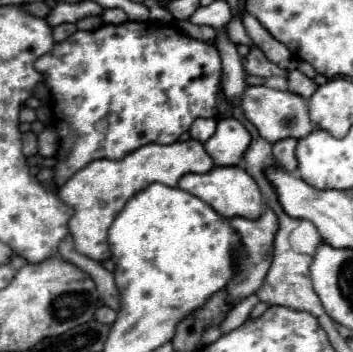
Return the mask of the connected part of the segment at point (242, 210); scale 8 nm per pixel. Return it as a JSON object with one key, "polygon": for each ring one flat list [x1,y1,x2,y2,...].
{"polygon":[[215,166,207,174,185,174,179,180,179,188,195,194,225,218,241,216,241,218,255,220,263,212,263,196,257,182,243,168,237,166]]}

